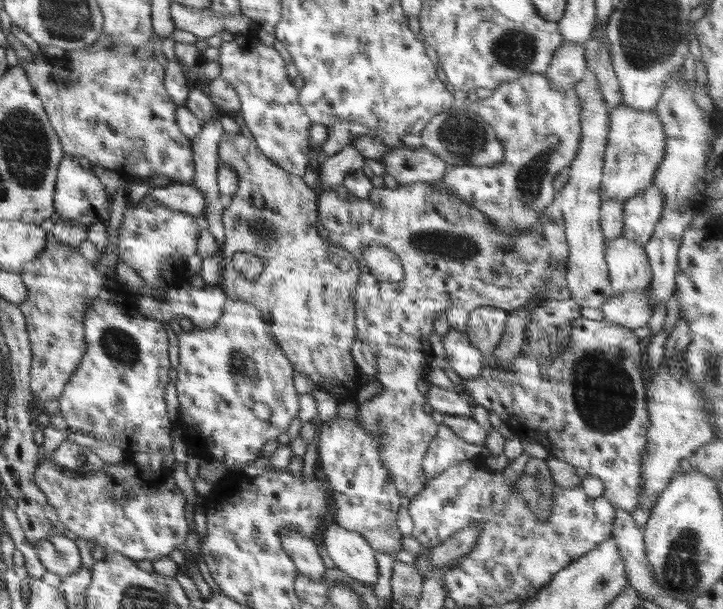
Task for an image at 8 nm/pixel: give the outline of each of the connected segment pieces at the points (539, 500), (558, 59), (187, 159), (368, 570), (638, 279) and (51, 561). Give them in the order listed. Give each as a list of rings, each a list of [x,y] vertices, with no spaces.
[[[532,456],[515,482],[517,491],[525,498],[531,513],[543,521],[550,516],[551,498],[556,485],[545,460]]]
[[[563,42],[544,75],[554,88],[573,88],[587,73],[585,43]]]
[[[76,49],[68,51],[60,57],[48,56],[33,56],[30,63],[23,63],[25,66],[26,76],[29,78],[30,84],[34,87],[36,94],[41,98],[44,112],[48,116],[50,124],[60,144],[62,152],[66,156],[84,156],[93,164],[98,164],[105,169],[124,172],[127,176],[138,176],[142,180],[144,178],[155,178],[157,176],[164,176],[170,179],[173,183],[191,183],[195,174],[195,163],[193,162],[193,145],[192,140],[187,138],[176,125],[176,106],[166,91],[163,83],[165,68],[156,61],[156,59],[142,60],[134,55],[118,56],[111,51],[111,49],[104,49],[100,51],[84,51],[84,49]]]
[[[332,523],[322,530],[323,555],[358,584],[374,587],[379,579],[375,550],[358,532]]]
[[[620,236],[605,243],[604,256],[613,296],[649,288],[652,271],[644,247]]]
[[[65,535],[53,536],[52,540],[37,540],[35,552],[42,566],[56,576],[65,577],[82,566],[80,551],[75,541]]]

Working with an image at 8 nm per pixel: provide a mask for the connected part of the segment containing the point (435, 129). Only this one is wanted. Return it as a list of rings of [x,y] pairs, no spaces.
[[[461,104],[452,106],[450,111],[434,116],[419,136],[423,148],[430,150],[451,167],[463,165],[492,167],[505,156],[505,149],[498,141],[492,126],[480,118],[473,109]]]

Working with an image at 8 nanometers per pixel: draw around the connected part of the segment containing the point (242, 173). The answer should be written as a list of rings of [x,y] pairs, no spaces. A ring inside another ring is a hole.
[[[241,133],[234,136],[229,136],[224,134],[224,138],[220,144],[218,144],[218,157],[224,165],[230,165],[236,175],[238,175],[238,190],[234,193],[234,196],[228,198],[226,201],[226,207],[222,213],[223,218],[223,227],[225,230],[225,240],[224,245],[220,248],[219,257],[221,261],[221,271],[222,271],[222,281],[220,285],[223,287],[224,292],[226,293],[227,300],[243,300],[247,305],[253,304],[256,308],[259,308],[262,311],[262,316],[264,322],[269,326],[269,331],[273,334],[273,338],[278,343],[278,346],[284,351],[286,358],[291,362],[293,369],[300,374],[306,374],[314,385],[320,386],[324,382],[324,390],[328,394],[333,395],[338,402],[344,404],[345,402],[356,401],[358,392],[362,386],[361,376],[363,375],[360,372],[358,365],[355,363],[354,357],[351,353],[351,348],[353,343],[357,340],[357,330],[355,327],[355,292],[357,291],[357,282],[359,281],[360,268],[358,267],[358,261],[352,254],[348,254],[346,250],[342,250],[338,244],[332,244],[321,238],[318,234],[318,224],[319,224],[319,214],[317,211],[317,197],[313,190],[311,190],[306,182],[301,177],[292,175],[291,173],[286,172],[286,170],[277,166],[275,162],[272,162],[268,157],[263,156],[260,153],[260,150],[257,148],[257,144],[254,142],[249,142],[249,140],[244,137]],[[256,196],[262,196],[264,198],[264,208],[256,209],[252,205],[252,200]],[[236,252],[246,252],[252,253],[258,257],[263,262],[264,274],[263,277],[258,280],[248,280],[242,273],[234,269],[232,264],[232,257]]]

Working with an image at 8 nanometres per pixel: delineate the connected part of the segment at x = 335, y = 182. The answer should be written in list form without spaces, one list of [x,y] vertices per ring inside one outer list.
[[[352,145],[326,158],[320,168],[320,186],[324,189],[336,189],[354,171],[362,170],[365,166],[364,159],[366,158]]]

